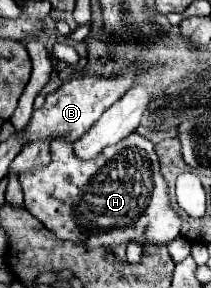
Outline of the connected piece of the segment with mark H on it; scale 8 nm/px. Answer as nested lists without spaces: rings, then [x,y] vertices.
[[[131,133],[119,143],[105,147],[97,157],[93,159],[79,159],[73,149],[73,141],[67,141],[65,137],[57,137],[51,143],[51,161],[45,165],[35,165],[33,169],[19,175],[19,183],[25,195],[25,209],[37,217],[57,239],[71,241],[75,245],[85,245],[87,249],[103,247],[107,251],[113,251],[119,245],[139,243],[141,247],[147,245],[169,245],[177,237],[181,237],[181,223],[183,219],[177,215],[177,211],[171,207],[169,201],[169,189],[167,181],[161,173],[161,165],[155,153],[155,145],[139,135]]]

